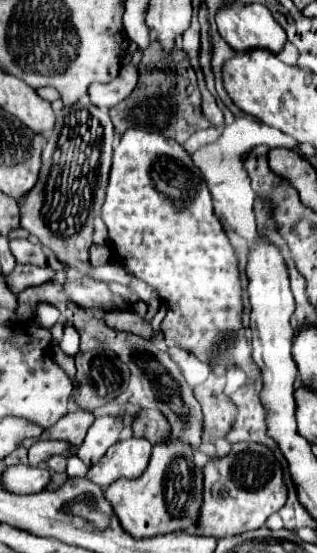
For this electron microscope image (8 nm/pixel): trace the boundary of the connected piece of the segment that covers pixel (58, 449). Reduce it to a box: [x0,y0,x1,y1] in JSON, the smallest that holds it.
[29,440,75,466]

